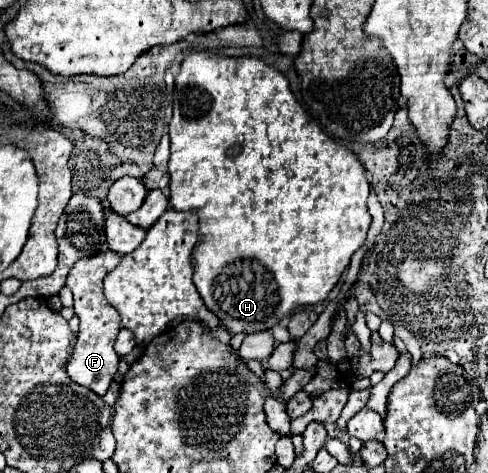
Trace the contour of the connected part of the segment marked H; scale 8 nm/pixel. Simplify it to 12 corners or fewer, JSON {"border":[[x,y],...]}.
{"border":[[260,59],[182,61],[169,205],[230,333],[322,303],[370,183]]}

